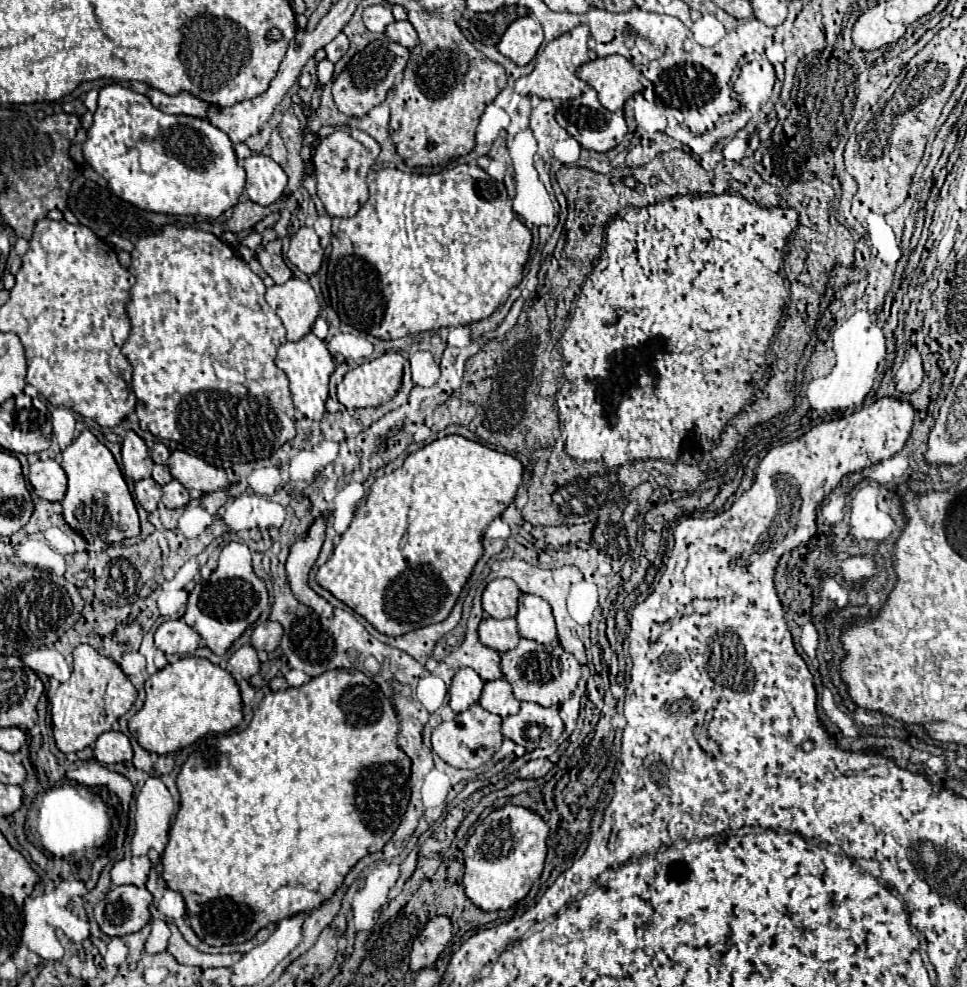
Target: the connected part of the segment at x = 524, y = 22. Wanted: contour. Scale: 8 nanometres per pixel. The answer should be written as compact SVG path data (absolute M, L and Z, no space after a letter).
M527 15L513 21L507 27L497 49L515 65L527 65L535 57L541 43L543 43L543 29L535 21L535 17Z

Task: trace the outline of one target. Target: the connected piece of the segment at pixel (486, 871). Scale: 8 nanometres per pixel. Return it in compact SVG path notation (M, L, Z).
M505 805L493 813L489 813L475 833L469 837L463 855L465 855L465 895L469 901L483 911L499 911L509 909L517 901L521 901L531 885L539 879L547 855L547 839L549 827L545 821L517 805Z

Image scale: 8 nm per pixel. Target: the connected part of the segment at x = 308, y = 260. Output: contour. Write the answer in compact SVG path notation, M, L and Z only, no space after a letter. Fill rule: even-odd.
M301 227L291 237L291 247L287 251L287 259L305 275L313 275L319 271L323 263L323 249L319 245L319 237L313 227Z

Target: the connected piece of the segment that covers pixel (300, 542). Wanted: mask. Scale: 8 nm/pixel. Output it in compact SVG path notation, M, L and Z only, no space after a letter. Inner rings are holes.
M317 519L313 527L307 531L307 535L303 535L303 539L297 539L297 543L291 547L287 559L287 577L291 589L295 591L301 603L307 603L311 609L319 611L319 615L331 615L333 607L323 597L319 597L307 583L309 571L317 561L323 539L325 539L325 519Z

